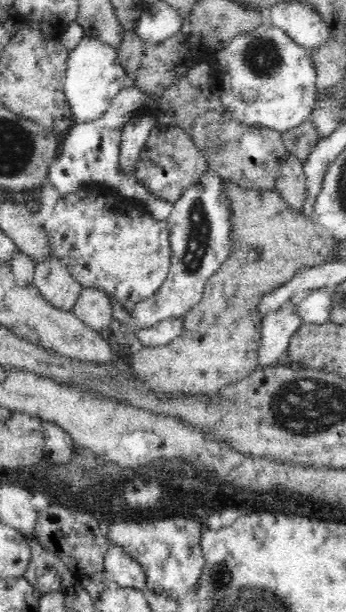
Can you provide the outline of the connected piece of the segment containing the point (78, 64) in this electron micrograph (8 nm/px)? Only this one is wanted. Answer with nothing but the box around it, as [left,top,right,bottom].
[63,36,128,124]

